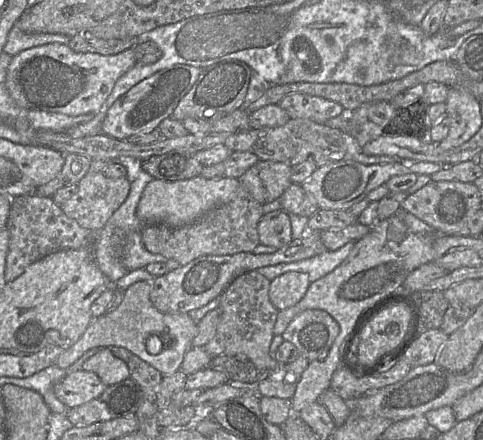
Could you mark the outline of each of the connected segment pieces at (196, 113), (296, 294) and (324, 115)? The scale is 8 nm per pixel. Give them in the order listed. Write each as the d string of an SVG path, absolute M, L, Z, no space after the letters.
M235 59L222 60L202 69L199 78L179 101L171 117L179 121L188 117L196 117L212 122L234 110L246 108L244 102L251 72L252 69L246 63Z
M286 272L270 281L269 299L277 310L284 310L297 304L310 285L308 274Z
M290 93L278 103L290 118L309 119L319 124L344 113L344 108L331 100L303 93Z

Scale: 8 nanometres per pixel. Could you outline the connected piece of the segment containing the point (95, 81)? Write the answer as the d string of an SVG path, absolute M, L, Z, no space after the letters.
M50 43L13 56L6 86L14 102L23 108L78 116L97 114L116 81L137 63L133 48L115 55L77 53L67 45Z

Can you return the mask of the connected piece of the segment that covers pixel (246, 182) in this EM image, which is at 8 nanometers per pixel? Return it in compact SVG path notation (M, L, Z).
M258 161L237 180L249 195L261 205L278 199L292 184L292 167L274 161Z

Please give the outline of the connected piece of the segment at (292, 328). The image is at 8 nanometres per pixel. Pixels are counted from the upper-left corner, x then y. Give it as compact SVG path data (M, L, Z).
M307 309L293 318L282 336L297 348L299 355L309 361L323 360L339 330L339 324L326 311Z

